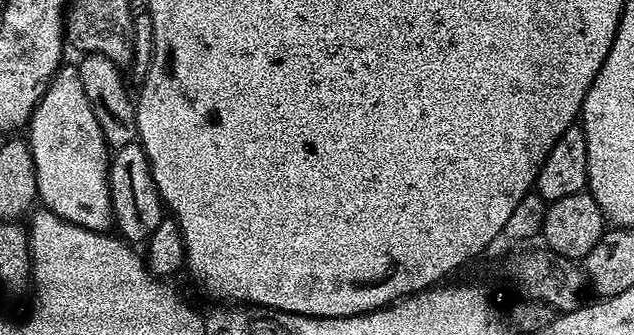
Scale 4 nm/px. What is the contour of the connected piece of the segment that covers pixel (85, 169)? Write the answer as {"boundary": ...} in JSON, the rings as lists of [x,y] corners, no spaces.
{"boundary":[[[62,66],[54,74],[52,81],[45,88],[45,96],[37,102],[27,124],[27,142],[33,158],[33,174],[37,181],[37,199],[40,206],[55,213],[63,221],[71,221],[83,229],[108,232],[113,227],[113,206],[109,197],[109,164],[111,151],[91,113],[91,101],[83,93],[83,81],[79,81],[76,66]]]}

